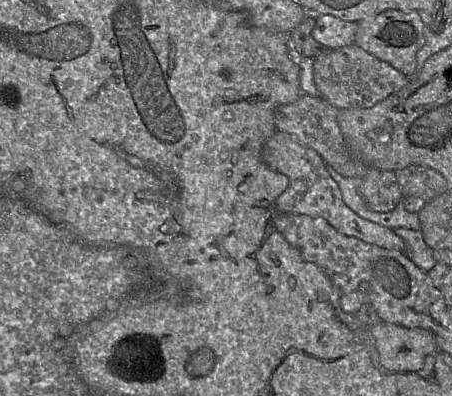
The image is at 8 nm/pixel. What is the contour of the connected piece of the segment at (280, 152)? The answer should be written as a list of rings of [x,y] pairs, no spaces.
[[[277,130],[265,143],[262,160],[270,169],[289,178],[289,186],[275,201],[278,212],[323,218],[344,235],[356,237],[385,249],[404,252],[404,240],[391,228],[361,217],[344,203],[338,184],[330,175],[326,163],[314,149],[306,147],[290,134]]]

